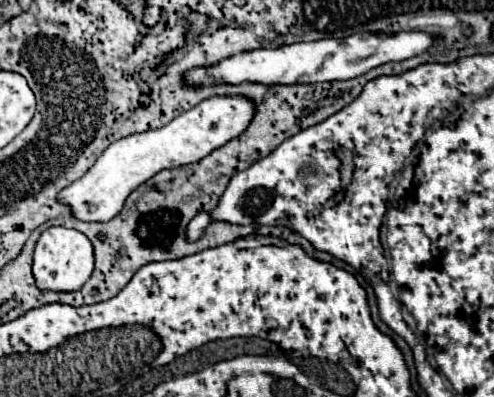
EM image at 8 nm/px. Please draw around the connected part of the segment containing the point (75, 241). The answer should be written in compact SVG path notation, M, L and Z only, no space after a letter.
M48 227L38 243L36 243L36 251L34 251L34 277L36 277L36 285L40 289L50 289L50 291L74 291L80 289L92 275L94 269L94 249L92 249L92 241L74 229L66 229L66 227Z

